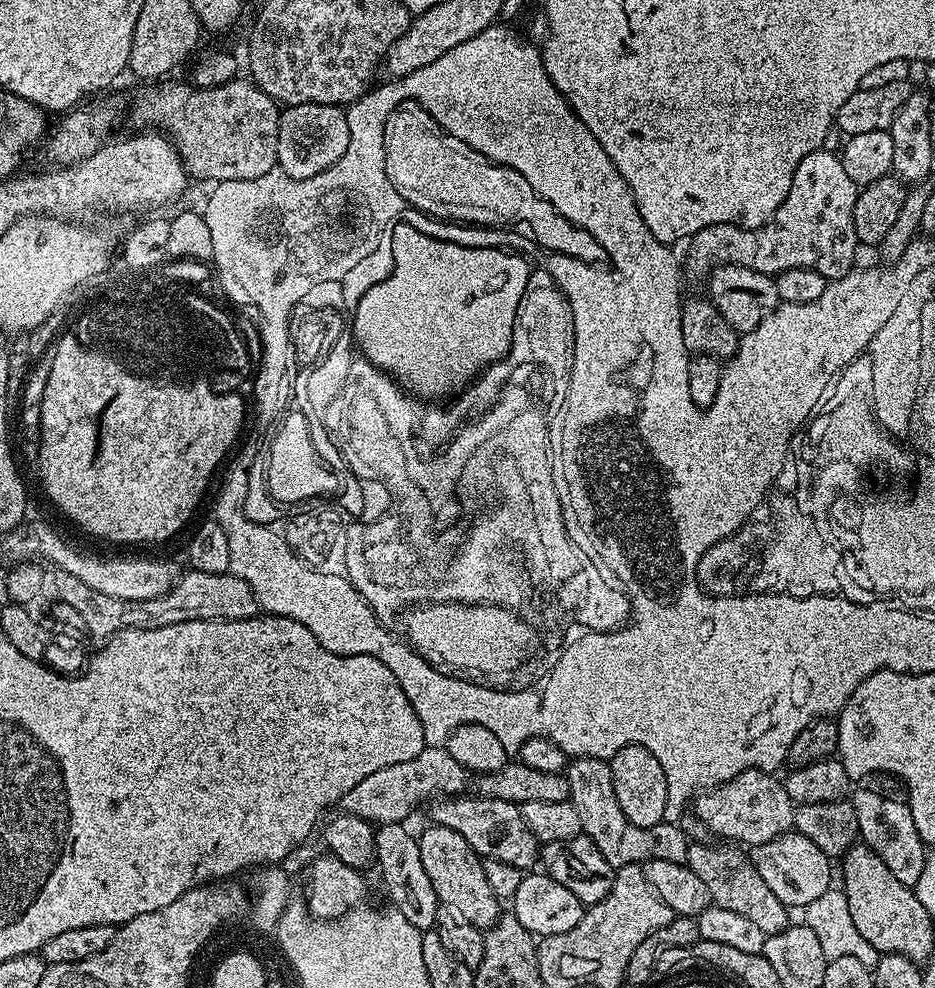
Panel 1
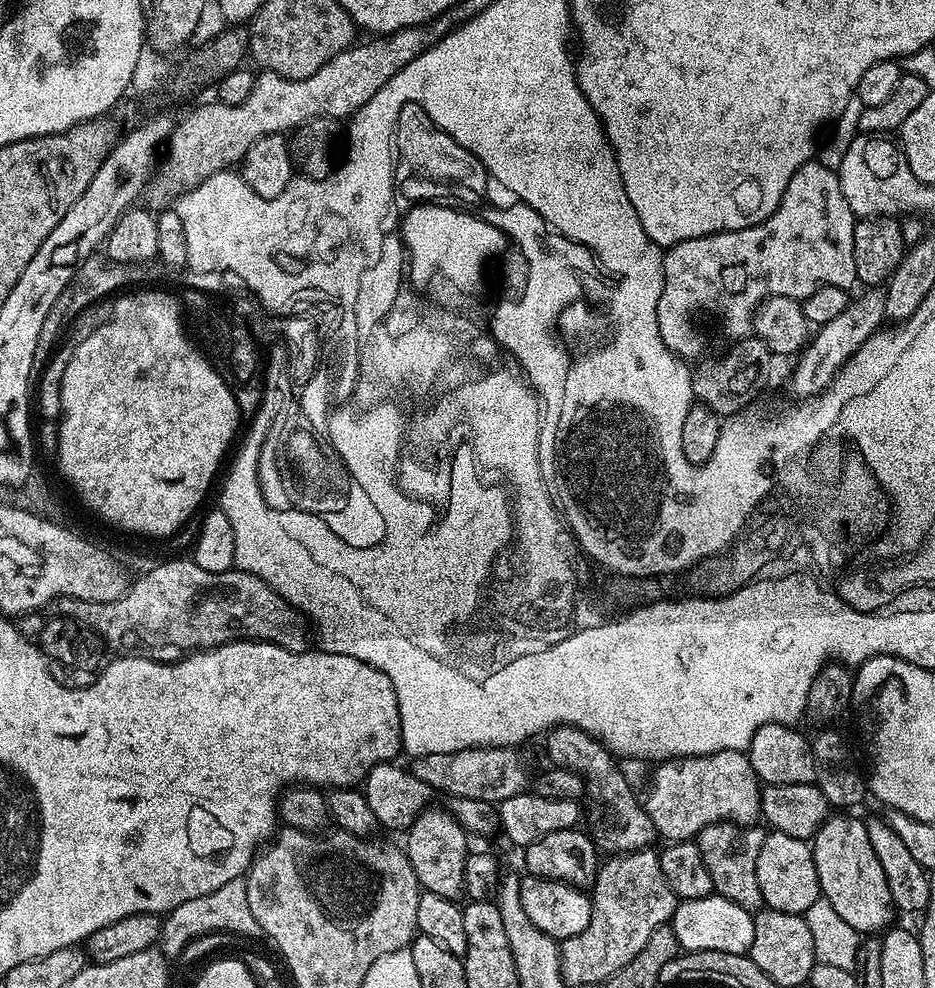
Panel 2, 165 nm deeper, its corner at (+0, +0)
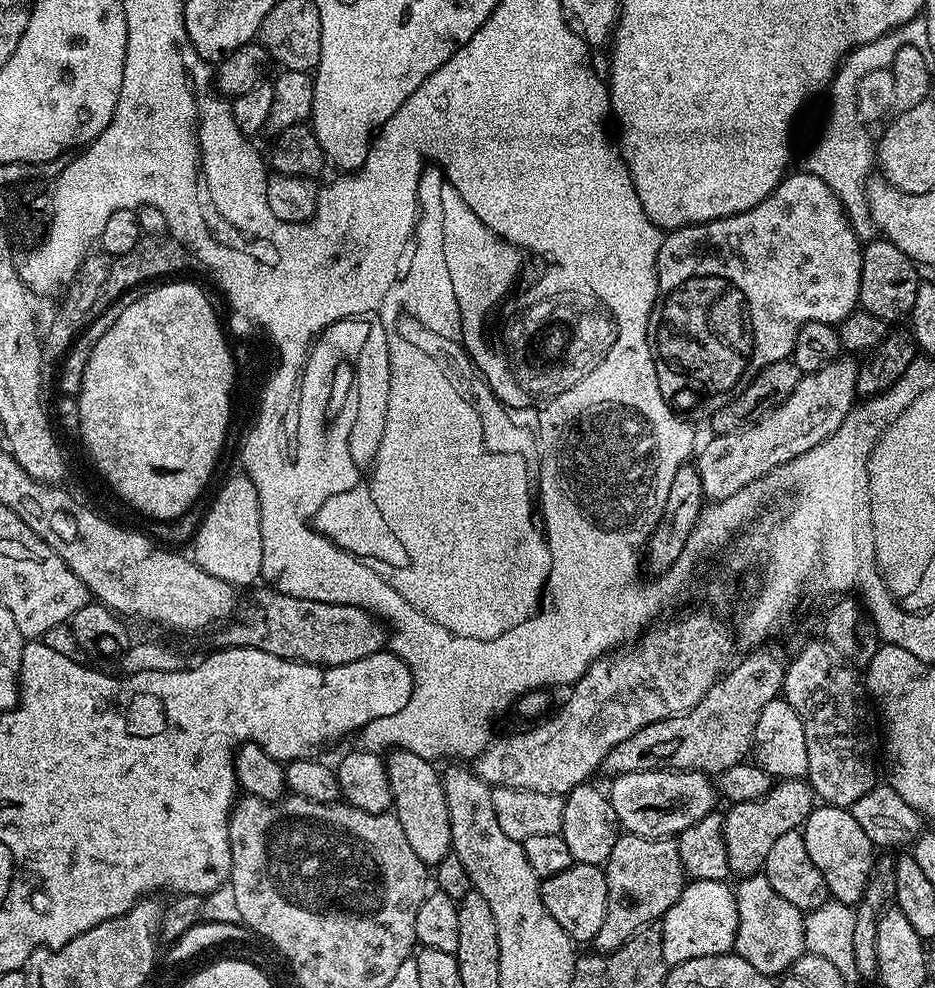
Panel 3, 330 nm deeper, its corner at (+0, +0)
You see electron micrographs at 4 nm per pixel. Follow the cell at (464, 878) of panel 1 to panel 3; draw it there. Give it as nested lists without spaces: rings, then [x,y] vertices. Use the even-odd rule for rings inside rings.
[[[401,748],[389,751],[386,763],[392,791],[392,808],[398,822],[402,822],[402,831],[406,833],[410,847],[426,865],[434,866],[442,862],[442,858],[446,858],[452,851],[452,835],[448,796],[444,792],[444,782],[437,765],[426,758],[418,758],[418,754],[410,754],[410,750]]]

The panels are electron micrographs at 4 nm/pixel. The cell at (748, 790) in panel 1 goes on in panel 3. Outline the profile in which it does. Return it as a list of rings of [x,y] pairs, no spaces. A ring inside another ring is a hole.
[[[650,770],[622,774],[611,781],[610,799],[619,827],[634,836],[649,836],[652,840],[676,838],[694,822],[702,822],[706,814],[717,807],[718,788],[707,772]]]

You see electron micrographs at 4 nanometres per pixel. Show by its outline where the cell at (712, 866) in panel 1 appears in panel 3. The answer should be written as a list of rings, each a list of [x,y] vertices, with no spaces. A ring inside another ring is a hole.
[[[807,779],[779,781],[763,800],[747,800],[734,804],[723,813],[724,841],[728,855],[728,871],[733,877],[755,876],[763,869],[766,854],[782,834],[797,831],[814,807],[812,785]]]

